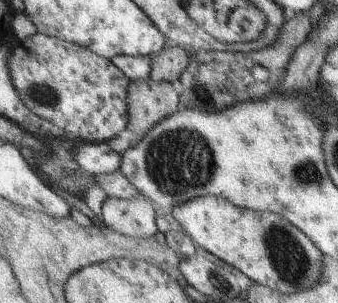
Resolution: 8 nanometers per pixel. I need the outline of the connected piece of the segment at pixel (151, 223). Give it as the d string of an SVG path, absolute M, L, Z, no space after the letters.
M108 197L101 215L114 231L134 238L153 238L158 232L155 204L145 197L131 199Z

